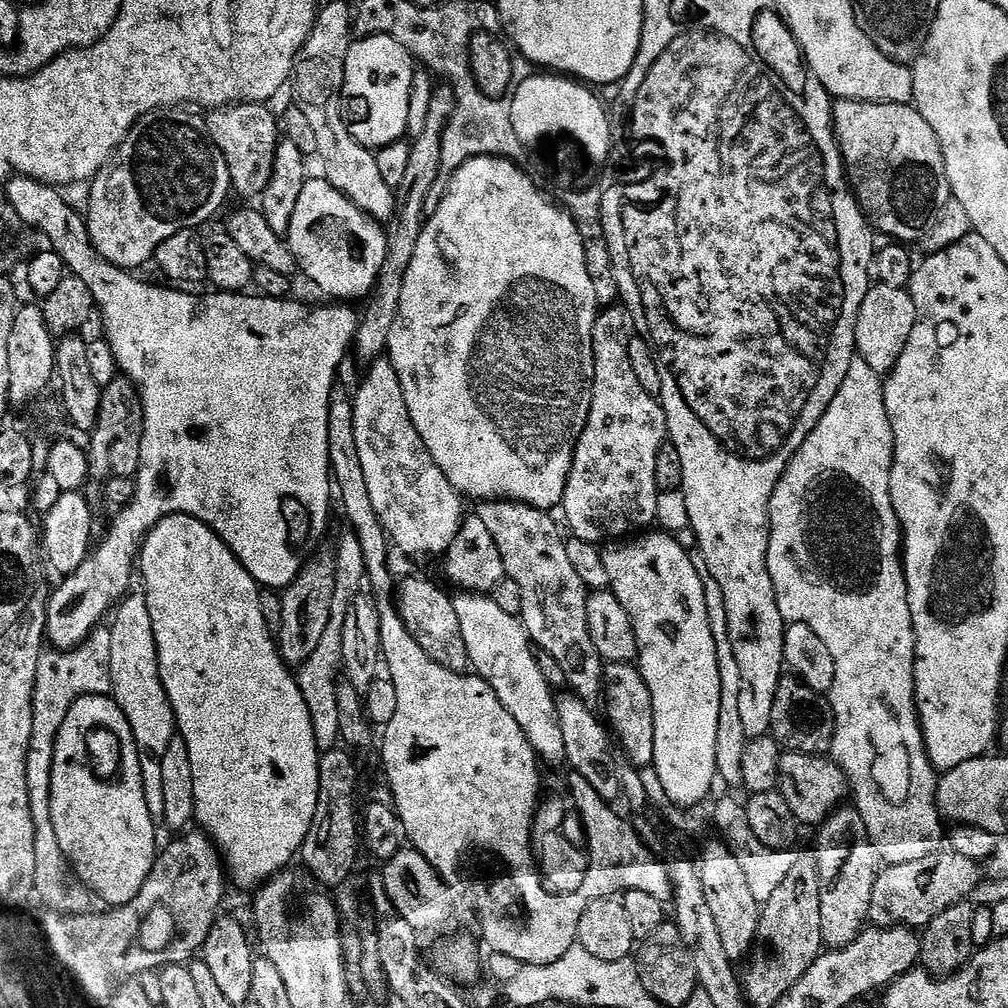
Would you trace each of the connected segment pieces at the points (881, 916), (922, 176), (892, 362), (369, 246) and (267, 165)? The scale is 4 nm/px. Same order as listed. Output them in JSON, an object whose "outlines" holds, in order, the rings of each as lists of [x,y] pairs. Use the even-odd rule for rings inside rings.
{"outlines":[[[[941,850],[934,856],[918,858],[918,862],[902,862],[881,867],[870,898],[869,921],[878,928],[911,928],[923,930],[929,922],[955,904],[965,903],[967,897],[984,880],[977,861],[962,858],[962,854]]],[[[836,100],[832,105],[832,128],[836,143],[840,145],[841,158],[846,169],[847,179],[853,189],[858,190],[860,205],[869,221],[874,222],[874,228],[881,237],[891,238],[896,242],[919,242],[922,237],[932,229],[936,216],[940,213],[940,205],[949,203],[950,189],[948,179],[944,173],[944,159],[940,157],[940,143],[926,118],[912,104],[875,104],[869,100]]],[[[877,283],[869,290],[858,314],[857,353],[874,371],[887,374],[898,362],[916,325],[916,307],[908,288],[895,288]]],[[[323,178],[305,179],[302,194],[298,194],[298,206],[290,218],[286,243],[296,260],[297,269],[316,288],[321,288],[336,302],[356,302],[359,296],[367,297],[380,279],[382,262],[386,262],[388,233],[377,221],[366,215],[354,202],[350,202],[329,180]]],[[[235,104],[211,109],[205,116],[205,133],[209,143],[220,153],[231,176],[233,193],[257,199],[269,184],[276,148],[280,141],[275,116],[261,104]]]]}

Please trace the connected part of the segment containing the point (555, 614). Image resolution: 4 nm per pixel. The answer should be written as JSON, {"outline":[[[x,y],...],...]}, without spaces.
{"outline":[[[481,501],[478,514],[486,525],[486,530],[494,538],[494,546],[498,546],[498,554],[504,563],[504,575],[507,579],[518,582],[518,590],[522,590],[522,610],[519,621],[528,632],[528,639],[541,653],[545,652],[550,659],[556,660],[564,680],[569,684],[571,695],[584,701],[589,706],[601,703],[606,679],[606,664],[600,659],[598,650],[590,638],[588,625],[589,589],[585,588],[582,578],[578,578],[578,570],[574,570],[570,562],[570,554],[566,554],[565,537],[560,537],[556,524],[547,511],[531,507],[529,504],[512,501]]]}

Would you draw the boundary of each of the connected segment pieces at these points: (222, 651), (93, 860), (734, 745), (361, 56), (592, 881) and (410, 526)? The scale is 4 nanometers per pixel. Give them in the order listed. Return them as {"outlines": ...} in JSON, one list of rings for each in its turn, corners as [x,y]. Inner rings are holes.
{"outlines":[[[[167,516],[162,518],[149,530],[142,541],[138,553],[138,572],[144,575],[143,595],[148,598],[150,622],[156,639],[156,661],[160,667],[160,681],[164,687],[166,698],[176,715],[176,727],[179,739],[186,742],[186,750],[190,754],[190,774],[194,778],[194,817],[195,823],[211,836],[212,841],[224,857],[227,875],[240,888],[259,889],[260,885],[285,871],[292,859],[297,859],[298,850],[303,849],[304,839],[310,830],[310,822],[314,822],[314,810],[318,806],[318,763],[314,726],[310,722],[310,710],[306,706],[306,698],[302,698],[300,681],[290,673],[289,665],[280,657],[277,641],[270,633],[266,618],[262,618],[260,598],[262,589],[255,578],[242,566],[230,549],[222,542],[222,538],[210,526],[206,526],[193,516]]],[[[83,696],[70,706],[58,730],[54,746],[50,778],[50,818],[54,824],[58,846],[71,871],[77,872],[81,882],[94,895],[101,896],[108,903],[105,905],[124,905],[142,890],[158,855],[157,821],[146,806],[140,751],[136,749],[130,722],[126,722],[126,714],[122,714],[115,699],[108,696]]],[[[706,576],[703,580],[703,592],[706,594],[707,617],[710,618],[711,633],[714,634],[715,648],[718,650],[719,677],[722,678],[722,702],[719,708],[719,726],[716,753],[716,769],[719,779],[736,788],[742,786],[742,754],[748,739],[742,727],[739,715],[738,698],[741,697],[741,671],[733,658],[733,648],[730,646],[728,625],[725,618],[724,599],[721,587],[716,581]]],[[[368,34],[365,40],[357,39],[346,54],[344,85],[338,93],[340,110],[344,113],[344,124],[348,133],[364,148],[379,150],[405,139],[407,118],[410,111],[411,84],[417,69],[412,55],[392,36]]],[[[636,830],[632,833],[632,836],[624,836],[624,832],[620,832],[620,868],[618,868],[618,854],[616,854],[616,848],[612,846],[610,838],[606,836],[587,836],[586,837],[586,852],[590,857],[590,863],[588,866],[588,873],[585,876],[585,881],[582,884],[582,892],[588,892],[592,894],[592,898],[588,896],[590,901],[592,900],[606,900],[617,895],[615,884],[618,883],[619,891],[632,891],[640,890],[644,894],[648,894],[652,898],[656,898],[658,901],[662,901],[665,904],[669,903],[672,899],[672,883],[669,881],[669,874],[665,863],[658,862],[653,852],[641,839]]],[[[376,358],[371,364],[372,369],[365,374],[364,381],[357,386],[352,396],[354,442],[357,446],[358,462],[362,466],[362,475],[366,478],[370,506],[374,506],[374,514],[378,514],[389,541],[395,547],[397,544],[406,555],[443,557],[454,542],[462,523],[462,497],[446,478],[446,474],[442,474],[442,470],[426,450],[418,430],[412,425],[410,410],[406,410],[406,398],[402,394],[402,382],[398,382],[398,374],[392,361]]]]}

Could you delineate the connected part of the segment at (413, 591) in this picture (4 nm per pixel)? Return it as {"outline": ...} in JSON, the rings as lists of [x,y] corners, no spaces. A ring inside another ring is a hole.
{"outline":[[[404,580],[401,584],[399,581],[394,603],[400,609],[400,617],[406,630],[410,630],[414,642],[422,646],[422,650],[431,660],[451,672],[467,673],[470,665],[466,642],[462,642],[462,626],[458,622],[458,614],[454,614],[452,601],[438,585],[431,584],[428,580]]]}

